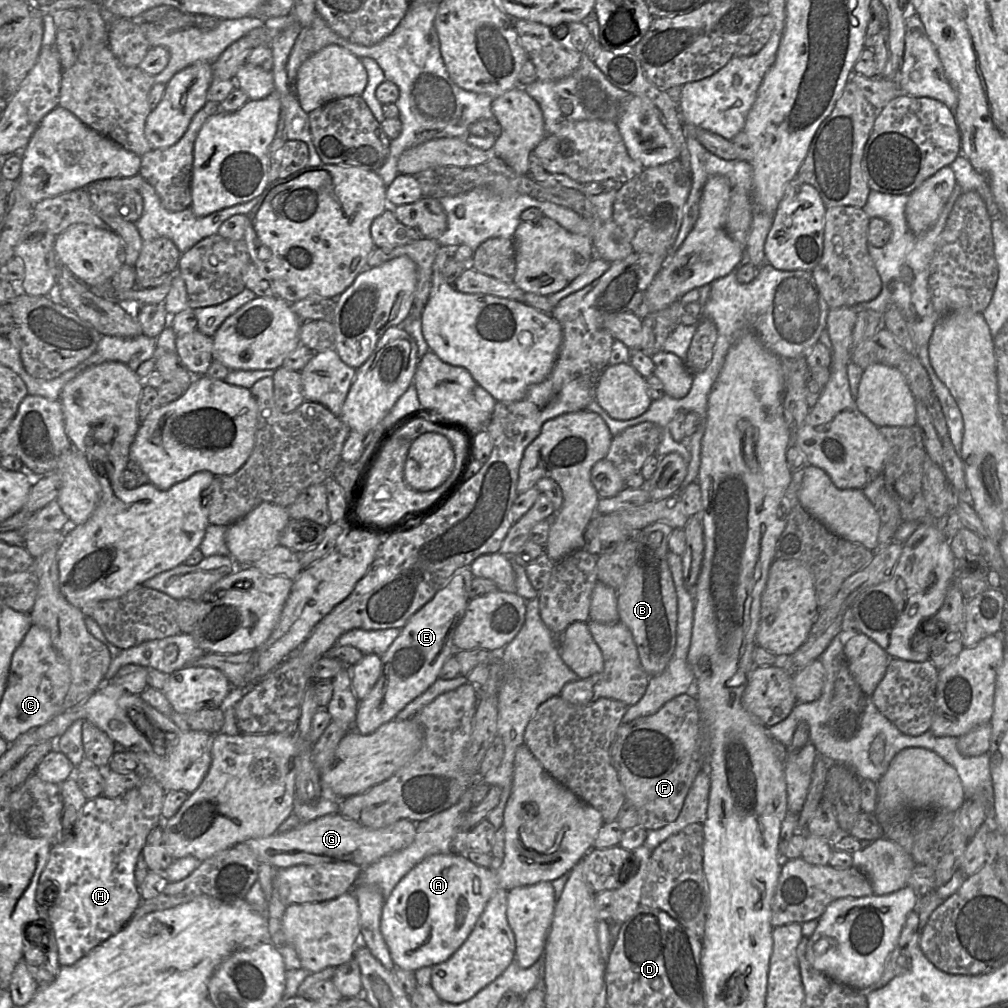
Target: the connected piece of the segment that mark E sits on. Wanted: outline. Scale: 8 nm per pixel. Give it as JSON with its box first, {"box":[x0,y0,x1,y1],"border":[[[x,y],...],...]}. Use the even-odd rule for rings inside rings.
{"box":[354,566,473,735],"border":[[[470,566],[458,569],[448,580],[447,584],[408,619],[407,623],[401,629],[400,635],[381,657],[382,669],[376,684],[359,703],[354,723],[354,729],[359,733],[363,735],[371,734],[382,724],[395,719],[397,714],[403,710],[409,702],[424,693],[439,678],[443,664],[456,652],[453,645],[453,634],[470,601],[469,587],[473,577]]]}

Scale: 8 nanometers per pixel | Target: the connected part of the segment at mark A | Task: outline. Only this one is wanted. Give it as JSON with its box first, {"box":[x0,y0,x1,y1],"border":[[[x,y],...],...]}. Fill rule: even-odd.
{"box":[380,744,603,972],"border":[[[521,744],[516,749],[511,794],[504,809],[505,854],[500,868],[491,871],[478,866],[467,854],[434,854],[418,863],[386,898],[380,930],[396,968],[416,972],[422,967],[433,967],[447,961],[466,941],[496,889],[510,891],[519,886],[552,882],[569,873],[594,848],[603,824],[602,814],[597,809],[554,779],[529,748]]]}

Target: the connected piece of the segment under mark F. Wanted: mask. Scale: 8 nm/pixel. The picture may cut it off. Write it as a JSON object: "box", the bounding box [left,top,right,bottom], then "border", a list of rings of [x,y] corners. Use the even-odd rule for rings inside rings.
{"box":[610,694,701,831],"border":[[[681,694],[656,713],[621,723],[610,745],[612,764],[624,787],[626,800],[636,808],[638,824],[647,831],[675,821],[688,791],[701,771],[700,714],[694,695]]]}

